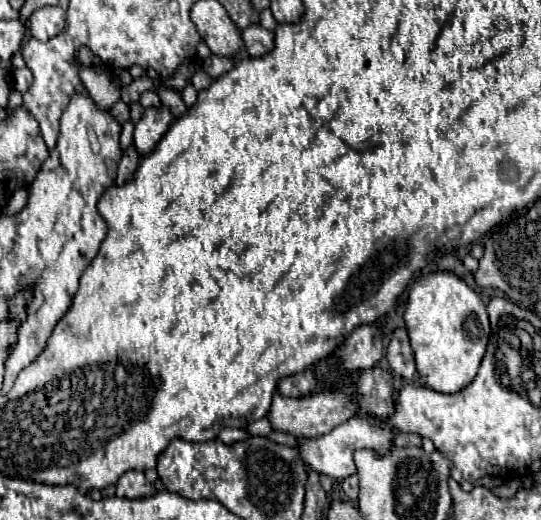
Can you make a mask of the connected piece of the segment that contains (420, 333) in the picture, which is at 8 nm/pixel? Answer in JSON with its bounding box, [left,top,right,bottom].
[404,271,490,393]

